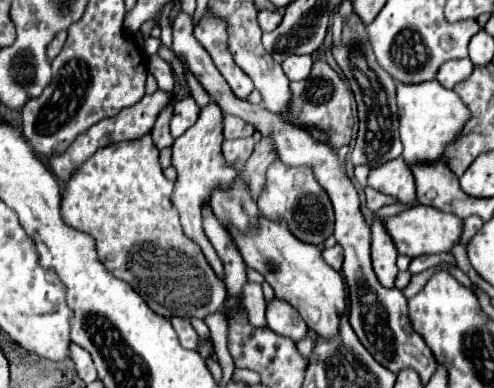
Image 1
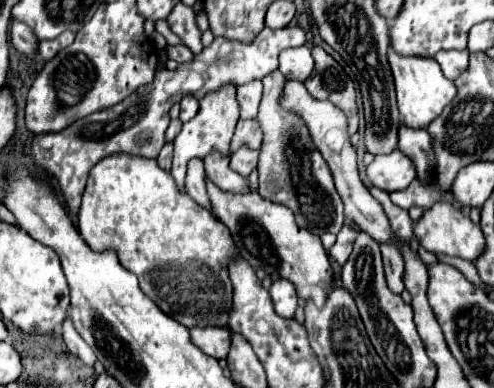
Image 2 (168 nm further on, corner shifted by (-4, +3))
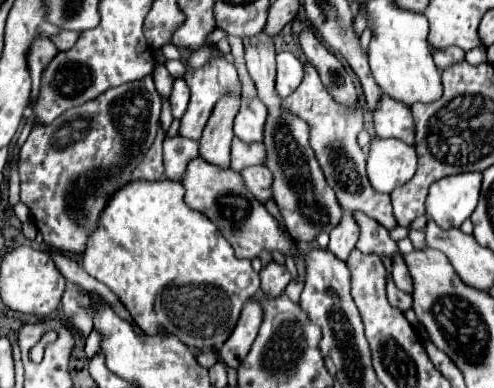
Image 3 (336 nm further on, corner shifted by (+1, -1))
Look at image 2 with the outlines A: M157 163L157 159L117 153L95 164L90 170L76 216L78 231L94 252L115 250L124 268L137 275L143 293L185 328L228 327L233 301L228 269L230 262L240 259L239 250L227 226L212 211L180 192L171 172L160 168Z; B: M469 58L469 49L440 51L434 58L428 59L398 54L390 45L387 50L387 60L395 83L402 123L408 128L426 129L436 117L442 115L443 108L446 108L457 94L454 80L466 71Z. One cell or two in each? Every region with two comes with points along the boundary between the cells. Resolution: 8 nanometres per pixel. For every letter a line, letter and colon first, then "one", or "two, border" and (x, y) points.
A: one
B: two, border (433, 59), (438, 63), (442, 73), (453, 81)

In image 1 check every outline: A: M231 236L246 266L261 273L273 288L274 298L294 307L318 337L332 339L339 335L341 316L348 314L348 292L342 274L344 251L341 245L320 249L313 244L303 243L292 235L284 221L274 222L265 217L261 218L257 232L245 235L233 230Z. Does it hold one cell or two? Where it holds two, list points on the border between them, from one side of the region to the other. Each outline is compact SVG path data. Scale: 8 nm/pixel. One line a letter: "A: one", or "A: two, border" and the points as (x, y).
A: two, border (321, 249), (319, 252), (323, 260), (336, 271), (341, 272)

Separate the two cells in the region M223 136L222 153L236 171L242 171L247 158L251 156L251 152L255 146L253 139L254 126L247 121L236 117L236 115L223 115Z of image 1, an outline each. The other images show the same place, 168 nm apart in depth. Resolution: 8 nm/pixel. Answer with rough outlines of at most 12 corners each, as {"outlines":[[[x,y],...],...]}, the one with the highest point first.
{"outlines":[[[224,114],[224,139],[252,137],[254,126]],[[253,137],[224,139],[228,165],[242,171],[255,144]]]}

